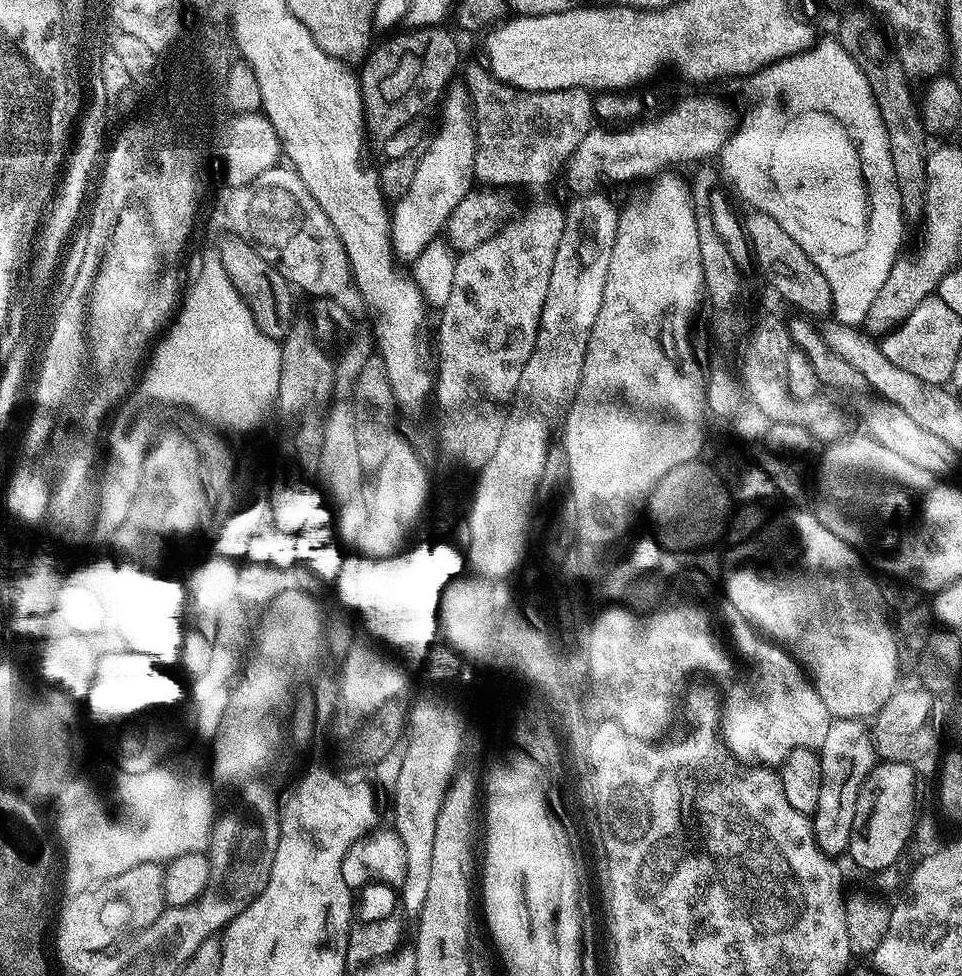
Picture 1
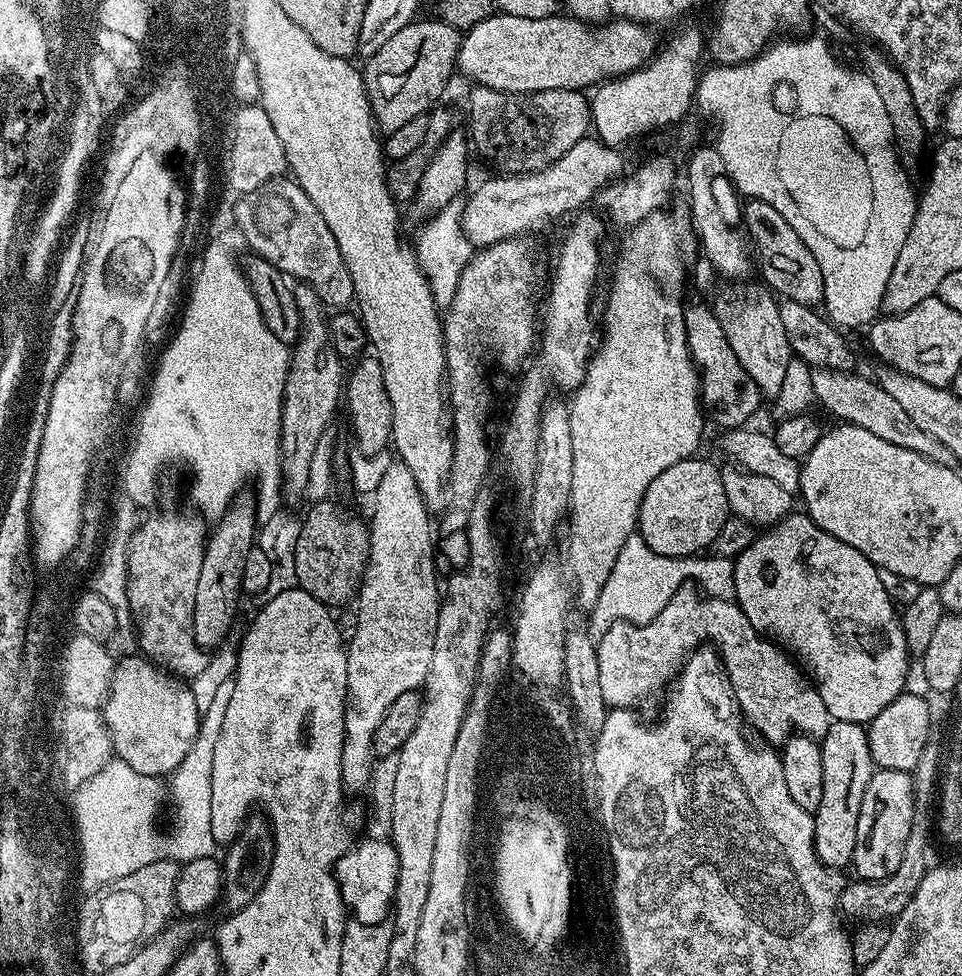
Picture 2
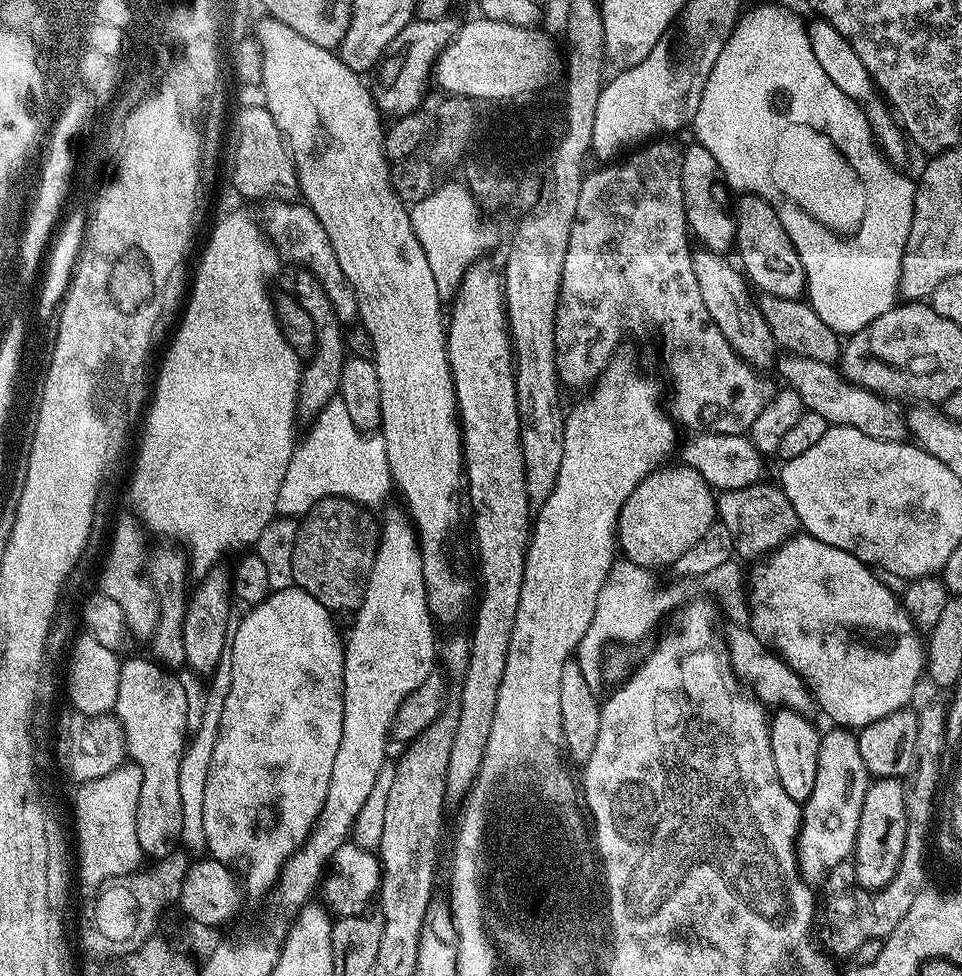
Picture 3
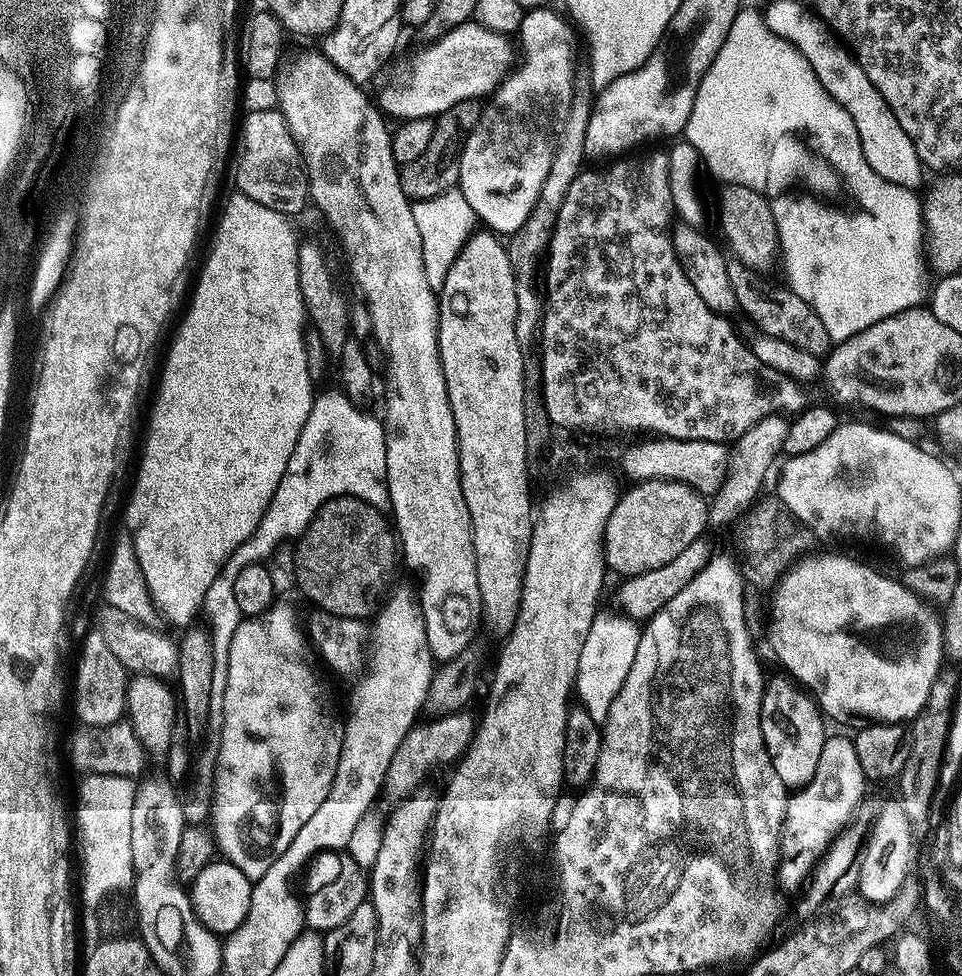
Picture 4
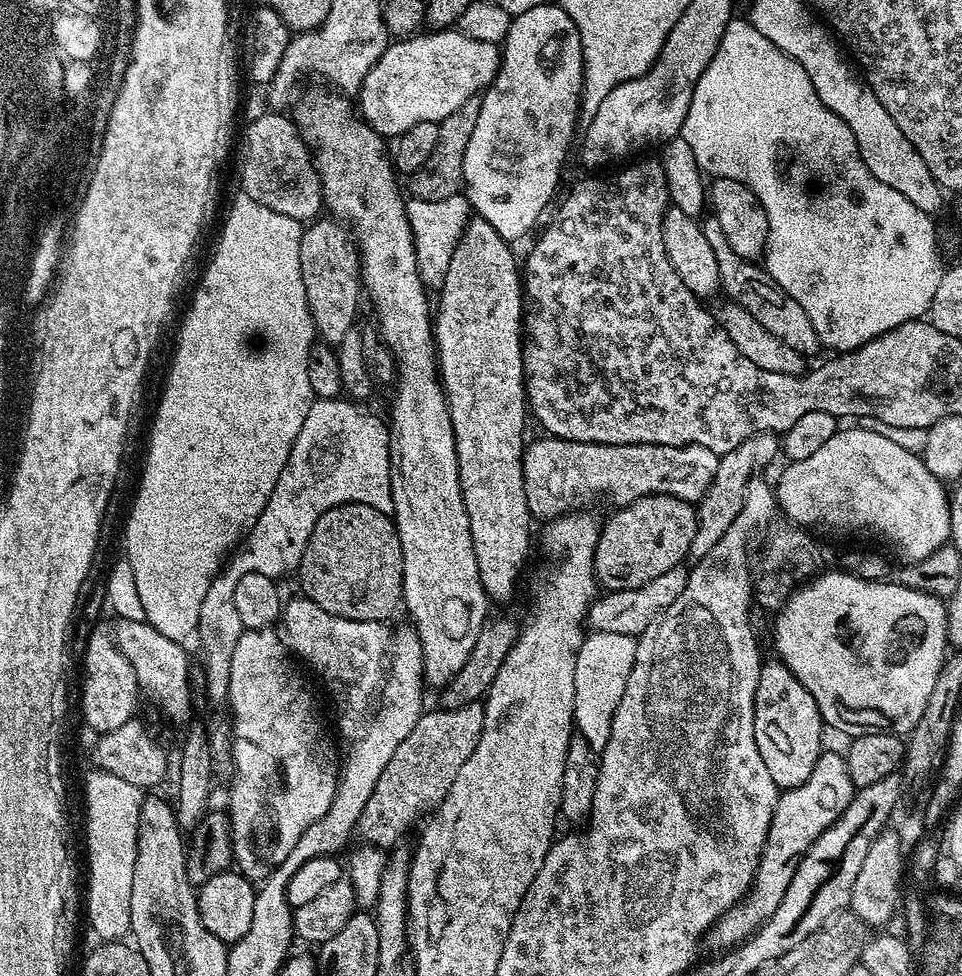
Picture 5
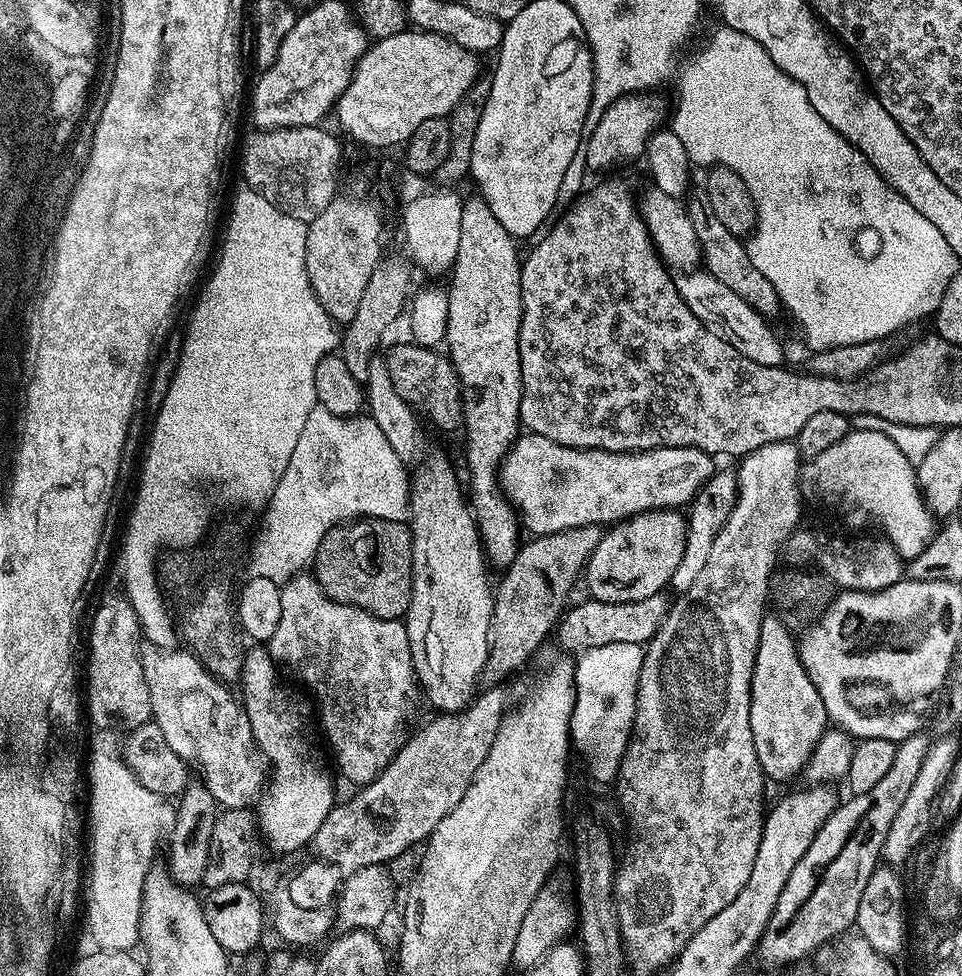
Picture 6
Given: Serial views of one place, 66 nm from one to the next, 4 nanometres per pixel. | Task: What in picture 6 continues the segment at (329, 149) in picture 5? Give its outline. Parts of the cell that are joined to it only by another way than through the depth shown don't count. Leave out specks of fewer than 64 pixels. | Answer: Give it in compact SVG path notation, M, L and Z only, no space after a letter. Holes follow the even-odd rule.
M425 459L415 465L410 476L410 495L408 497L408 515L413 540L413 562L412 562L412 597L409 600L409 608L406 615L406 627L408 630L408 641L412 647L412 667L416 669L416 679L422 689L422 696L429 700L441 713L461 712L468 707L474 699L474 693L478 688L480 671L484 669L484 663L488 657L490 647L490 618L492 617L492 601L494 599L493 581L488 581L489 565L486 563L484 548L480 541L480 530L476 527L476 518L470 507L466 494L460 490L460 484L456 481L456 472L448 460Z

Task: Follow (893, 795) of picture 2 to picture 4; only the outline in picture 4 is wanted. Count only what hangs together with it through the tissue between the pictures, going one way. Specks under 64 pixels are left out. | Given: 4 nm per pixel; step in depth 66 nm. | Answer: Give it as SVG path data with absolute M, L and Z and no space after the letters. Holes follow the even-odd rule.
M899 799L888 800L876 812L876 817L870 820L867 836L859 852L858 867L855 869L858 892L874 904L887 902L899 890L909 877L914 864L914 839L905 811L902 810Z

